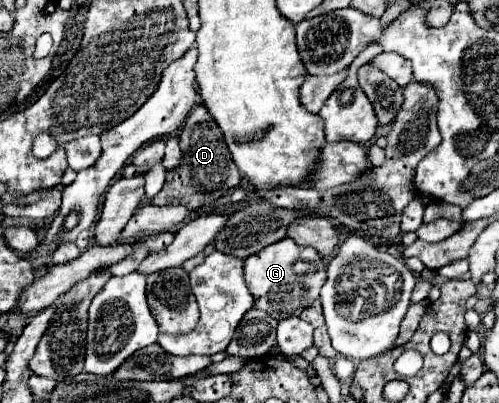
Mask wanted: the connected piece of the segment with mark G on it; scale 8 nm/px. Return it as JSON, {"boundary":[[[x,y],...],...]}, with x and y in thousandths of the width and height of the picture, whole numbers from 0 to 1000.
{"boundary":[[[583,591],[559,596],[523,625],[507,630],[487,650],[491,705],[507,730],[507,764],[531,769],[551,794],[567,794],[579,784],[599,784],[607,764],[627,754],[639,739],[639,720],[651,705],[651,655],[635,620],[591,605]]]}

